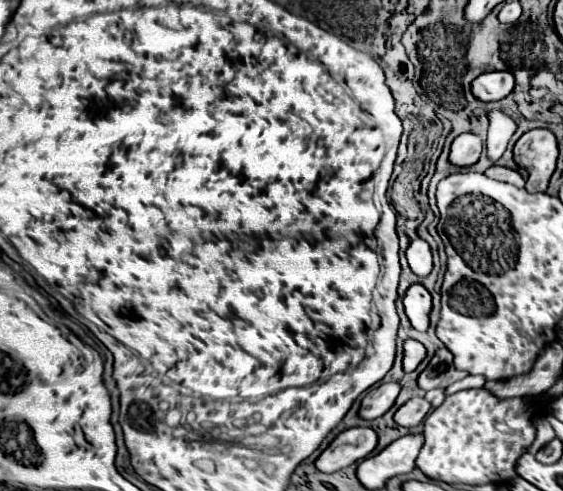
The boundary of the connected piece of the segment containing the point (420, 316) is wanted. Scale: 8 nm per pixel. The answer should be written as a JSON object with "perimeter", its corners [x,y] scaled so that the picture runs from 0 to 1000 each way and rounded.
{"perimeter":[[[732,580],[721,593],[718,625],[721,625],[721,642],[732,658],[732,666],[742,670],[742,674],[760,674],[764,633],[767,633],[767,605],[750,580]]]}

